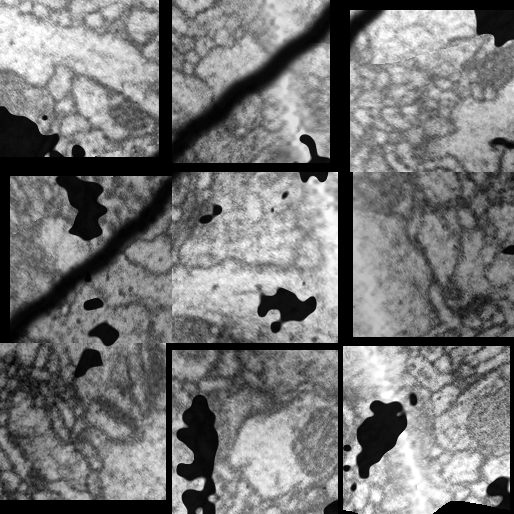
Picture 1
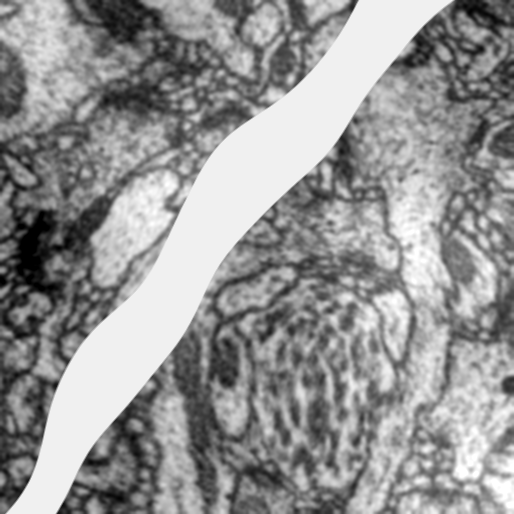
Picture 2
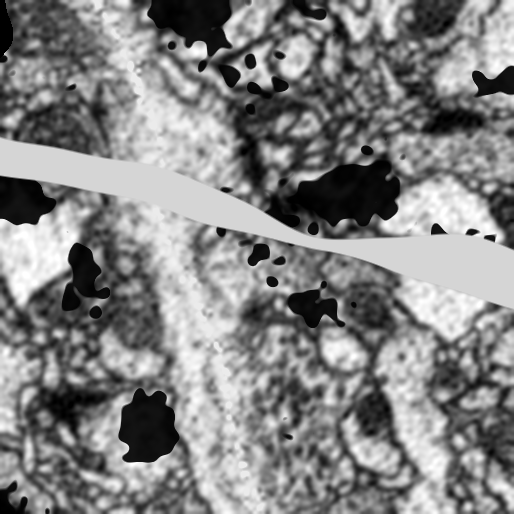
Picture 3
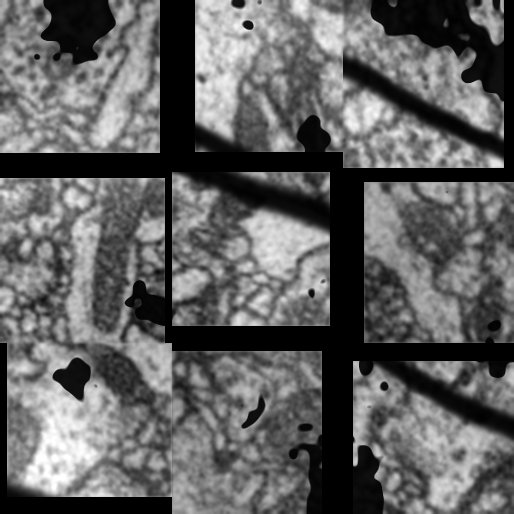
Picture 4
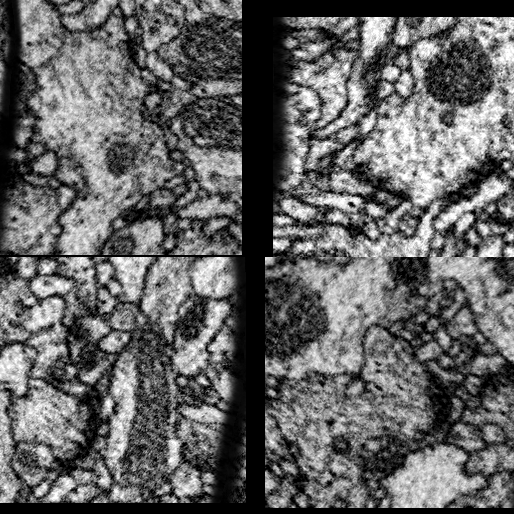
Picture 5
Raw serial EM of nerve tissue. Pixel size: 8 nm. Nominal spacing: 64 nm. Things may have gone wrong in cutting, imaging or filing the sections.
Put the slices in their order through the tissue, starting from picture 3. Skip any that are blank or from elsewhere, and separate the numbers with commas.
3, 1, 2, 4, 5

